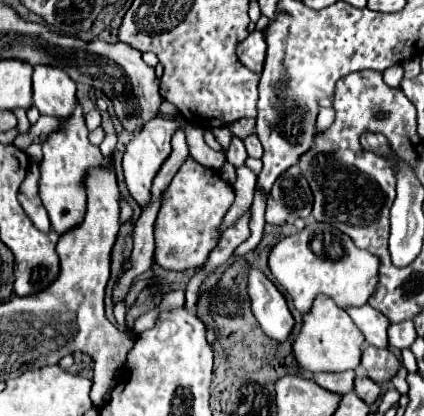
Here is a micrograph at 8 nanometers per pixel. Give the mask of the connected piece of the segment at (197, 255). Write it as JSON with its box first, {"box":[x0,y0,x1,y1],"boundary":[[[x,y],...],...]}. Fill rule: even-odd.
{"box":[154,157,234,271],"boundary":[[[188,157],[162,195],[162,207],[154,227],[156,265],[168,271],[202,267],[220,241],[220,225],[232,203],[234,189],[222,179],[220,171],[202,167],[192,157]]]}

